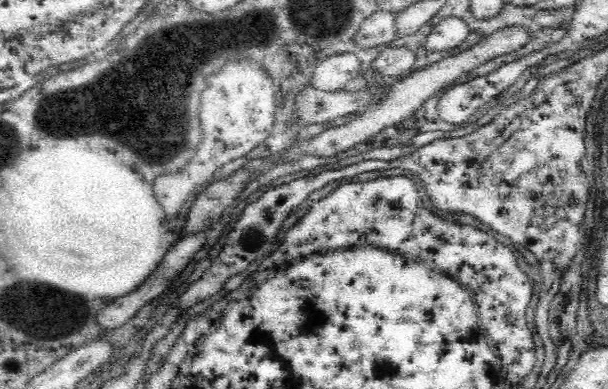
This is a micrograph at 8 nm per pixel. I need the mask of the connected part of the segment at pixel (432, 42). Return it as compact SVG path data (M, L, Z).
M456 16L443 19L431 28L424 42L426 50L444 51L455 48L468 37L468 24Z

